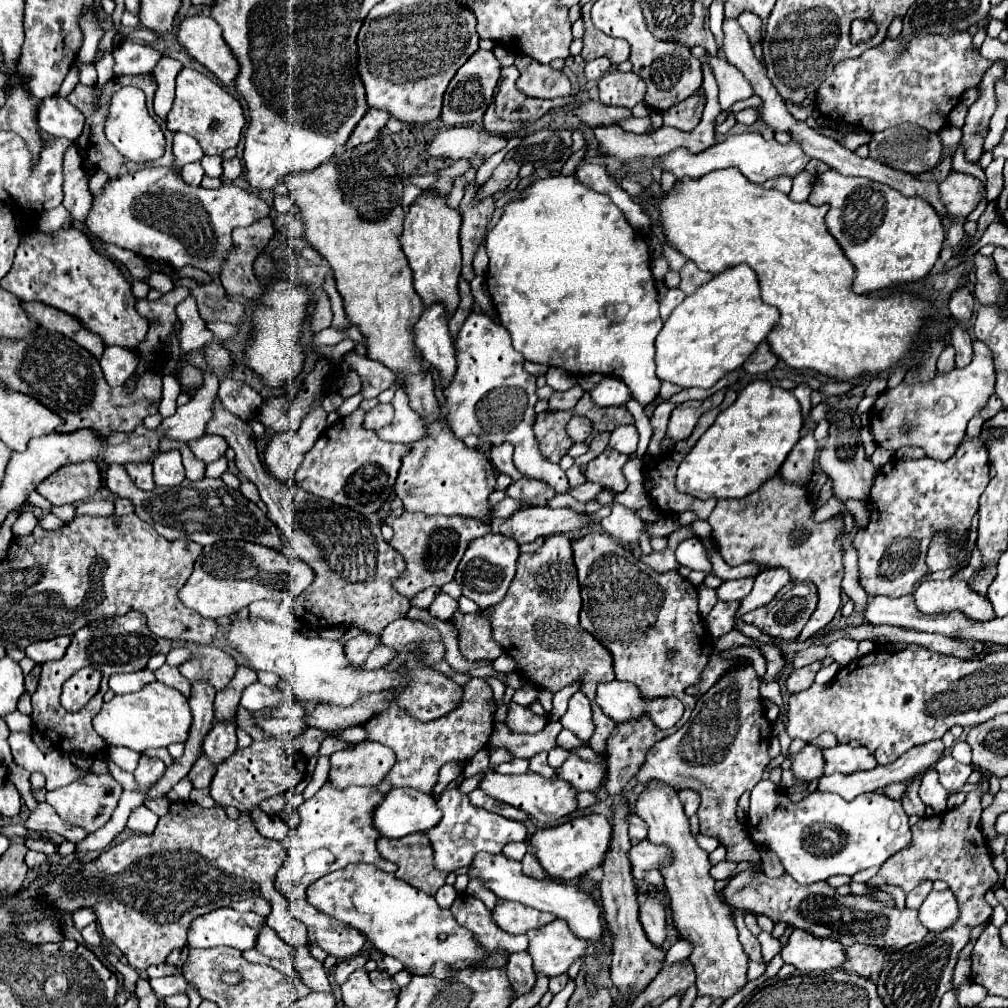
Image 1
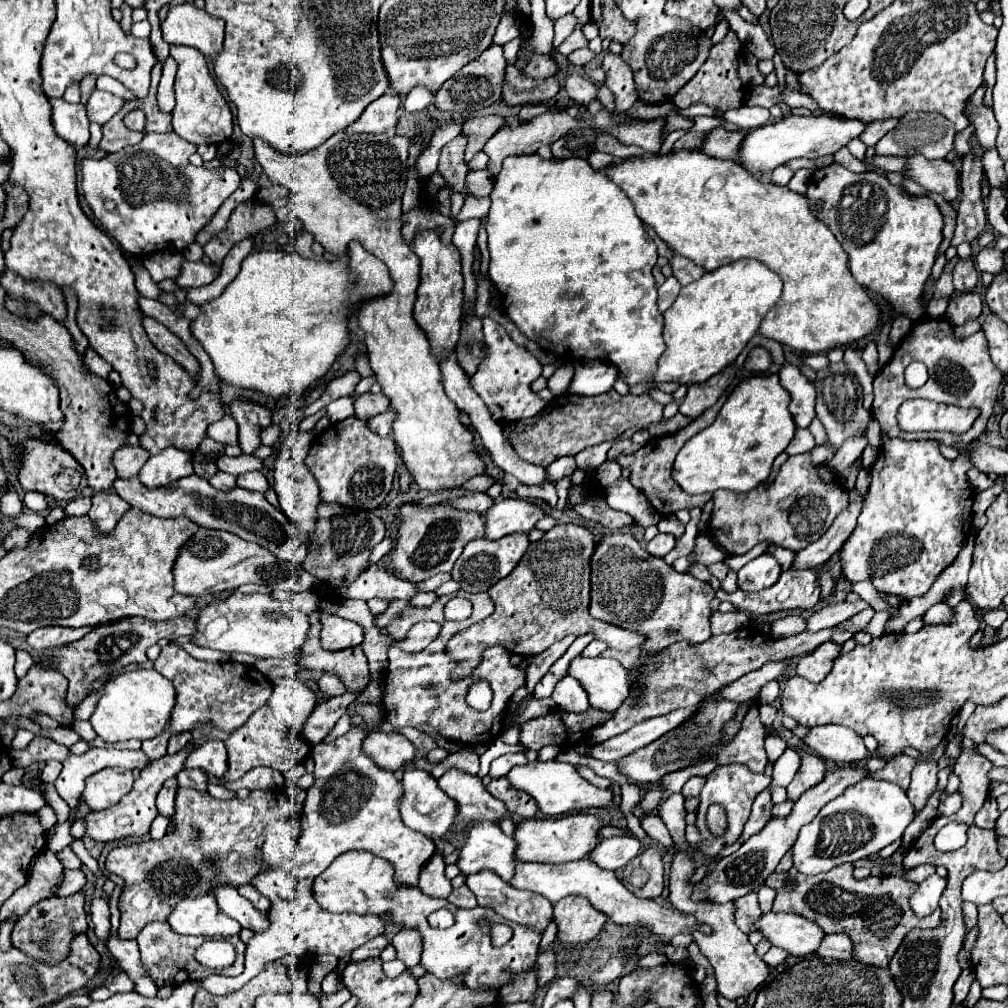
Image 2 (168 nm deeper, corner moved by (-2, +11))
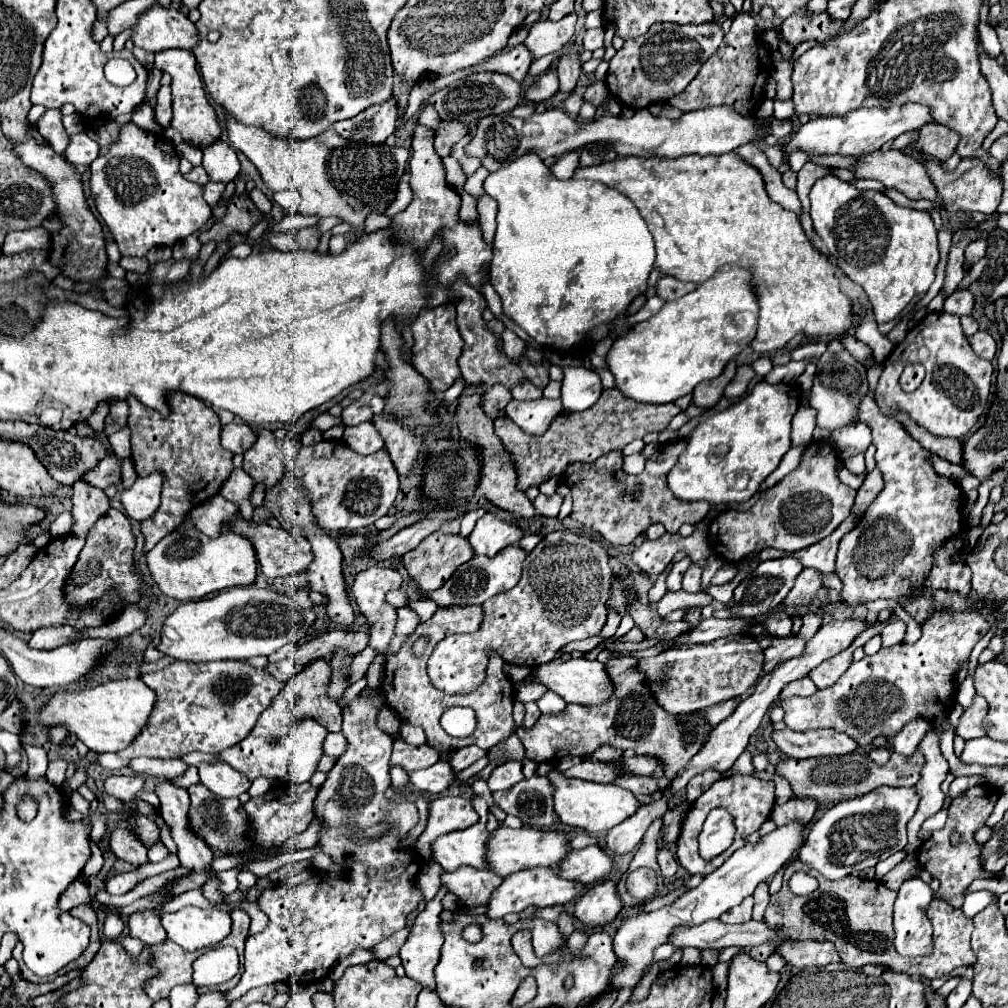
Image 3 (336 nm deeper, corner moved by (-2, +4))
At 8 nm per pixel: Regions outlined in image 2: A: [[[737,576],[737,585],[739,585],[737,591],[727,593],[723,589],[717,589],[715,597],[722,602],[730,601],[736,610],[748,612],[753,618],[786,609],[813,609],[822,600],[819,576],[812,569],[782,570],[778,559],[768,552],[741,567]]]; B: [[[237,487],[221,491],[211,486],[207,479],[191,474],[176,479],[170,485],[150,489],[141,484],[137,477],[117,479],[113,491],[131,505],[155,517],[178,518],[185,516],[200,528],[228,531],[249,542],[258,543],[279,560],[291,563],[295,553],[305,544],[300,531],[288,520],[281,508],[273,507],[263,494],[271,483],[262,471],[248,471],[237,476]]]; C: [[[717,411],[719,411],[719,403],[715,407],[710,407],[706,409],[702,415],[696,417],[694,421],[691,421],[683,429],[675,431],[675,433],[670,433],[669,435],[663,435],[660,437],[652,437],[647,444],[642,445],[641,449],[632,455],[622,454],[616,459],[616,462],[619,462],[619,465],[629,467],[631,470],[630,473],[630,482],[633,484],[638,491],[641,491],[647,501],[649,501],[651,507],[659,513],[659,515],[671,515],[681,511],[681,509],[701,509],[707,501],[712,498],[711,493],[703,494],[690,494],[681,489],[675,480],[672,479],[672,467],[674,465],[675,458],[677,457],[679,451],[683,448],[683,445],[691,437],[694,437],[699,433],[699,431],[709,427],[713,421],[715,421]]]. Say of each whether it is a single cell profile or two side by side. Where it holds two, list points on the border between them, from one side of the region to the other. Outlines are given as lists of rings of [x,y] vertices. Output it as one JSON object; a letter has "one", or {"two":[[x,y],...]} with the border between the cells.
{"A":{"two":[[782,570],[776,581],[766,588],[755,592],[739,589]]},"B":{"two":[[237,487],[250,490],[263,493]]},"C":"one"}

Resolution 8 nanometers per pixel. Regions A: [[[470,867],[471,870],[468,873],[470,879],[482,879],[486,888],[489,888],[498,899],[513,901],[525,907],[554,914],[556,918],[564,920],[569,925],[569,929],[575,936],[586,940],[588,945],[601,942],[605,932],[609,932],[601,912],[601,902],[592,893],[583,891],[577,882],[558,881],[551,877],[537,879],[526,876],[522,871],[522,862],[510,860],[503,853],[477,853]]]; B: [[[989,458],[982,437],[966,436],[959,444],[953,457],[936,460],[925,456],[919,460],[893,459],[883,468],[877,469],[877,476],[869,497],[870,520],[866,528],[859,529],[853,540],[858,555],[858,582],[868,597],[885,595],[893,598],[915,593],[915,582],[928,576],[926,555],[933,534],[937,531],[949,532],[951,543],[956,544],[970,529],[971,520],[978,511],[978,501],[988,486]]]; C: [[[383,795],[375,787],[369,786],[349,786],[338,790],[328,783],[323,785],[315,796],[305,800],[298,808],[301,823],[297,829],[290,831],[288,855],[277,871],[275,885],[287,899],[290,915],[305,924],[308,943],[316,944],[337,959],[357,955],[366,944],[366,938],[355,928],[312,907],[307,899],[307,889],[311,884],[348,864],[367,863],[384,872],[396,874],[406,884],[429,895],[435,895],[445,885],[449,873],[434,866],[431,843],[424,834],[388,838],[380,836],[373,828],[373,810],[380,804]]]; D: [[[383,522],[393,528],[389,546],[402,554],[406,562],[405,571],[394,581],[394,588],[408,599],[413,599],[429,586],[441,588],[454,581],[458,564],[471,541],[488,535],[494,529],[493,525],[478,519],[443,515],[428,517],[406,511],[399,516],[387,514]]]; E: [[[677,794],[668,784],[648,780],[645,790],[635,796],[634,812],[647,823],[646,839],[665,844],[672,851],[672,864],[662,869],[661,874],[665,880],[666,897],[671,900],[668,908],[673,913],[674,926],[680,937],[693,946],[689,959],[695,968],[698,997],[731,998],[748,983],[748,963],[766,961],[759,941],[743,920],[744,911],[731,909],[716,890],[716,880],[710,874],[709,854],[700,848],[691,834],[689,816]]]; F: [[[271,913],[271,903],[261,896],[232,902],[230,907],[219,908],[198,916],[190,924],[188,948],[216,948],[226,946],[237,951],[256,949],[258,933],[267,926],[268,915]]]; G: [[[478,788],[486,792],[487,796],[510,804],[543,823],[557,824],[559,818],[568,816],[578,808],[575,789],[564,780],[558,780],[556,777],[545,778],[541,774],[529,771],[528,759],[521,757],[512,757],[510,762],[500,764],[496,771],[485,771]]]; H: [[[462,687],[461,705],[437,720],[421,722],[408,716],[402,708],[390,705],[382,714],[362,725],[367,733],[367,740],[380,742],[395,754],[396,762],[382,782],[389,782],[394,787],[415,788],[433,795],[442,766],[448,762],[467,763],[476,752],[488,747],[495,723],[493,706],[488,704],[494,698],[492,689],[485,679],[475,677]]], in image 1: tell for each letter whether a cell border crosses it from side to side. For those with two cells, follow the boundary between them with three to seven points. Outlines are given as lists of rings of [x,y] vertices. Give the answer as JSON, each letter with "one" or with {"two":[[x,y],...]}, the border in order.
{"A":"one","B":"one","C":{"two":[[380,836],[376,840],[375,847],[382,857],[392,861],[397,866],[394,872]]},"D":"one","E":{"two":[[732,909],[731,915],[737,930],[738,942],[750,961]]},"F":{"two":[[230,907],[241,911],[255,911],[267,917]]},"G":{"two":[[496,771],[505,774],[517,774],[528,771]]},"H":"one"}

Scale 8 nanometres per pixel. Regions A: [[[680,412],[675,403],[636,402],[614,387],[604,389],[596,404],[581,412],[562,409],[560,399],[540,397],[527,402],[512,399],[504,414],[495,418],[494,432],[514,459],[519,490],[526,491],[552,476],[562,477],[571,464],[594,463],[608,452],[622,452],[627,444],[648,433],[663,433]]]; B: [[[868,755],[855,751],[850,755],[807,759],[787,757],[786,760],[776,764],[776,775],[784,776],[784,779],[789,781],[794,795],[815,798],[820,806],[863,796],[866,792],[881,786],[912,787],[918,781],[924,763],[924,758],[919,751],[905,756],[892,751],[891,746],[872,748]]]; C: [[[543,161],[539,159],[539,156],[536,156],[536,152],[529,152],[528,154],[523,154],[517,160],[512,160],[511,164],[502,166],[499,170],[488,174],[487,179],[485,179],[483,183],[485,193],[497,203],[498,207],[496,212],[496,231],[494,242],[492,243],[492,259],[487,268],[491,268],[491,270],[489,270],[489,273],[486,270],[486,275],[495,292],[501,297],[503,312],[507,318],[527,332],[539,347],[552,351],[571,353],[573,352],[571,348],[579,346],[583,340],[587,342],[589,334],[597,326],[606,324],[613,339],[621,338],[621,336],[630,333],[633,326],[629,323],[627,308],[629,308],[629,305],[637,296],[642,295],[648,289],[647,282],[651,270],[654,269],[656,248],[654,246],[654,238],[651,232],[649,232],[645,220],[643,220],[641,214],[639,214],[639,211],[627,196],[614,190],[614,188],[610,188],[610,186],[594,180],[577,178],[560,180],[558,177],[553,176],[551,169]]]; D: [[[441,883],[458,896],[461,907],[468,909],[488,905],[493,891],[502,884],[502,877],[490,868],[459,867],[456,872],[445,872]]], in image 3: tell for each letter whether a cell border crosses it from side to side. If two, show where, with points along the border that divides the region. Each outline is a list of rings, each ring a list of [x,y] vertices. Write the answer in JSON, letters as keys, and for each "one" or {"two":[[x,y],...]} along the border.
{"A":{"two":[[562,409],[546,429],[538,434],[528,433],[504,414]]},"B":{"two":[[892,751],[884,764],[875,763],[869,756]]},"C":"one","D":"one"}

